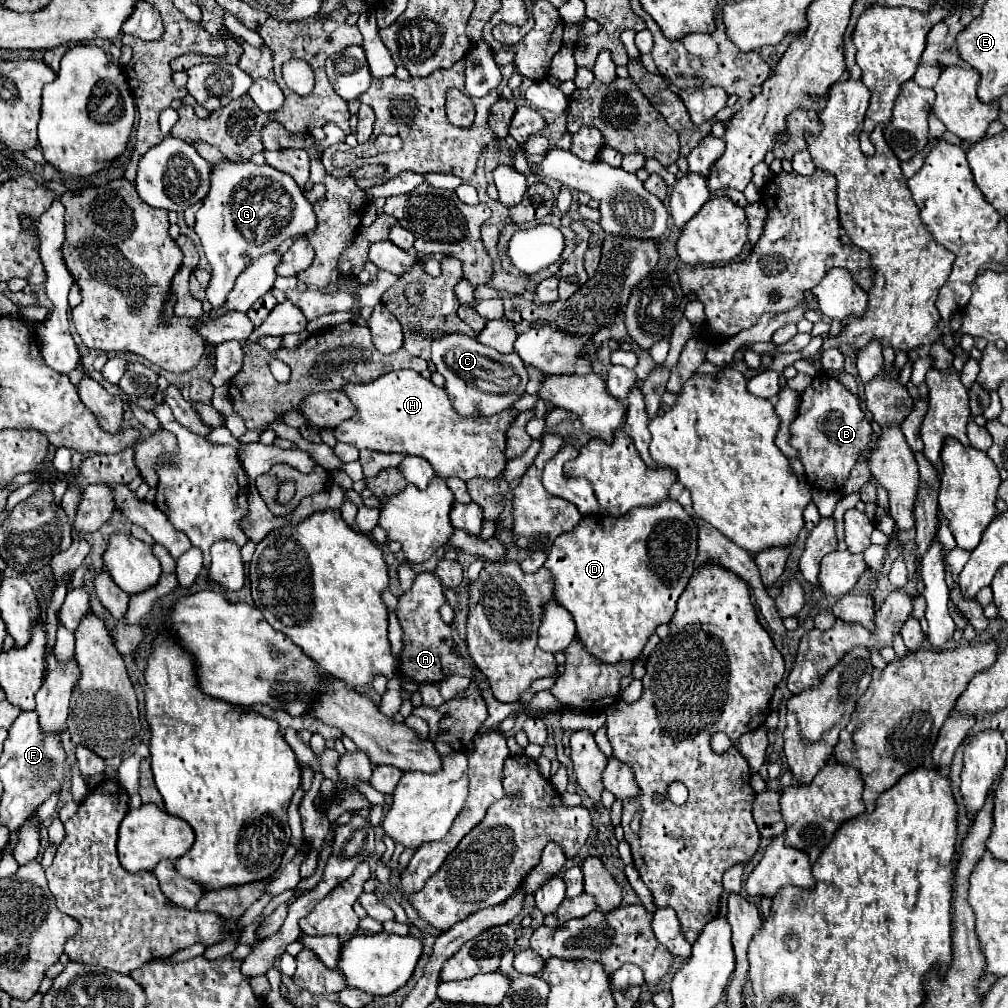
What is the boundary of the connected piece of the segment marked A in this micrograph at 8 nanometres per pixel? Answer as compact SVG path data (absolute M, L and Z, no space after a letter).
M419 573L413 587L399 597L397 617L403 627L403 653L399 659L399 675L411 679L415 683L439 683L451 673L459 673L465 677L475 677L467 661L453 653L451 641L451 625L445 625L439 617L439 607L445 603L443 585L433 573Z

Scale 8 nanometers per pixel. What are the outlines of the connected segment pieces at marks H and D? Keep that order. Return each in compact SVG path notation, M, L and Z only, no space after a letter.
M409 369L385 373L367 385L343 387L343 391L355 403L357 415L335 429L337 441L357 449L419 455L433 465L437 477L459 477L463 481L473 477L495 479L507 467L507 431L519 415L513 407L491 417L463 417L453 409L445 387L437 387L431 379Z
M663 501L657 507L635 507L621 517L587 515L579 525L553 541L545 567L553 573L555 601L565 607L577 625L585 649L603 663L635 661L657 625L669 623L677 599L685 591L697 555L697 525L677 501Z

